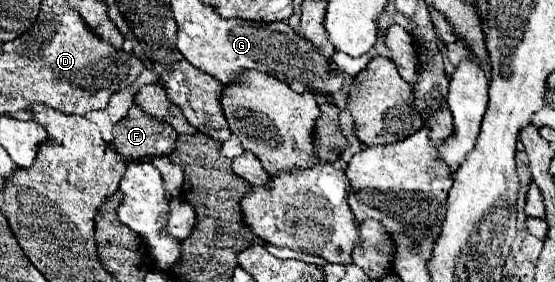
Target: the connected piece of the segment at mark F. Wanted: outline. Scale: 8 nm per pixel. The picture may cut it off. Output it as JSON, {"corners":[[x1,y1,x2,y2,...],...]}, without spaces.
{"corners":[[133,106,133,108,129,108,129,114,123,120,119,120,119,124,115,124,115,128,113,128,113,150,123,160,139,160,139,158,147,158,147,156,149,158,167,156,173,152,175,138,177,138,177,132,169,124,159,122,157,118,151,118,141,108]]}

